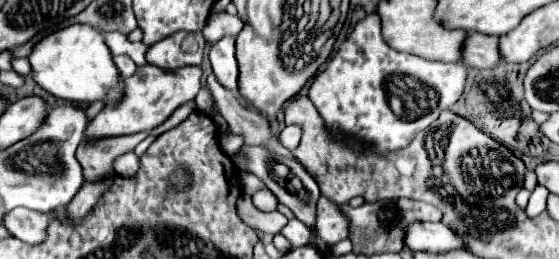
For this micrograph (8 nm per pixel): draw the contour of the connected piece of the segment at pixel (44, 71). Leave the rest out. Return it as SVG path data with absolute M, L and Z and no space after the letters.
M69 25L43 37L33 47L29 63L35 83L59 99L69 99L75 103L93 103L103 99L109 105L119 101L123 93L119 71L113 63L109 47L105 45L103 33L87 25Z

